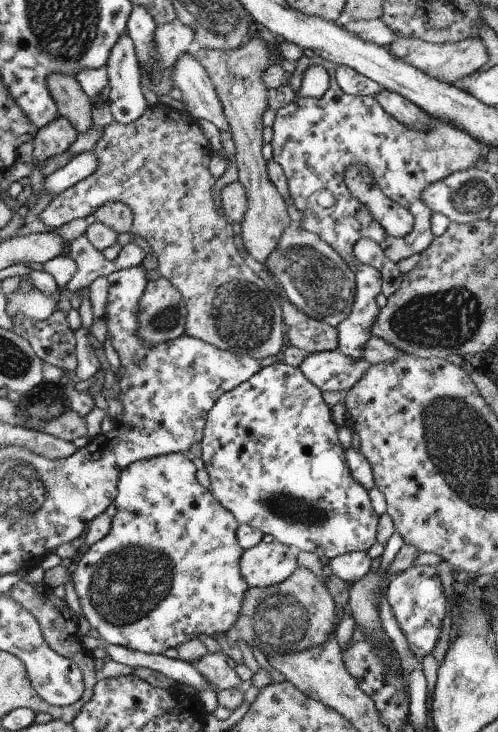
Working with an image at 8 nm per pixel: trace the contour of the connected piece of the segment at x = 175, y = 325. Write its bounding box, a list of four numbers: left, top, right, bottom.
[136,277,186,348]

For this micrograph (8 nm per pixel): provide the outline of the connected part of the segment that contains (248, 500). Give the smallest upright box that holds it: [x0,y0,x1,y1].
[200,362,379,560]

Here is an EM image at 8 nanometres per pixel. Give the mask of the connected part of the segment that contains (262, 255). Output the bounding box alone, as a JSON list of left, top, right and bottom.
[191,37,292,270]

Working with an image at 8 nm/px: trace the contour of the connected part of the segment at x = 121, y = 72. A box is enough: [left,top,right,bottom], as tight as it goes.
[104,34,149,124]

